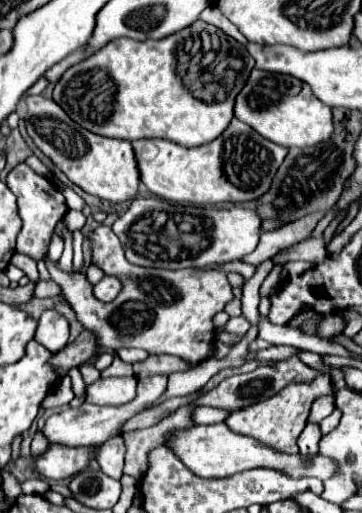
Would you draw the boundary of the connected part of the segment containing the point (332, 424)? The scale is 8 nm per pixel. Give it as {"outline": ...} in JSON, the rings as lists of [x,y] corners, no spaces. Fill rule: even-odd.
{"outline":[[[336,408],[330,416],[326,416],[326,418],[320,422],[320,430],[322,430],[322,434],[328,434],[330,430],[334,430],[334,428],[338,426],[338,422],[340,422],[340,410]]]}

